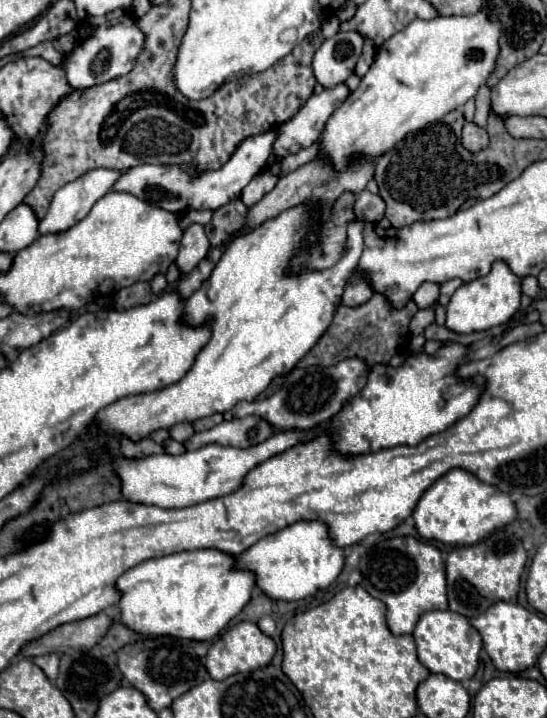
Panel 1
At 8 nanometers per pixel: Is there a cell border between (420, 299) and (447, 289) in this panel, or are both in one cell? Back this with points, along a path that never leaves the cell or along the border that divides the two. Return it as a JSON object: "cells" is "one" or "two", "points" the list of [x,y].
{"cells":"two","points":[[438,305],[438,300],[440,297],[440,286]]}

